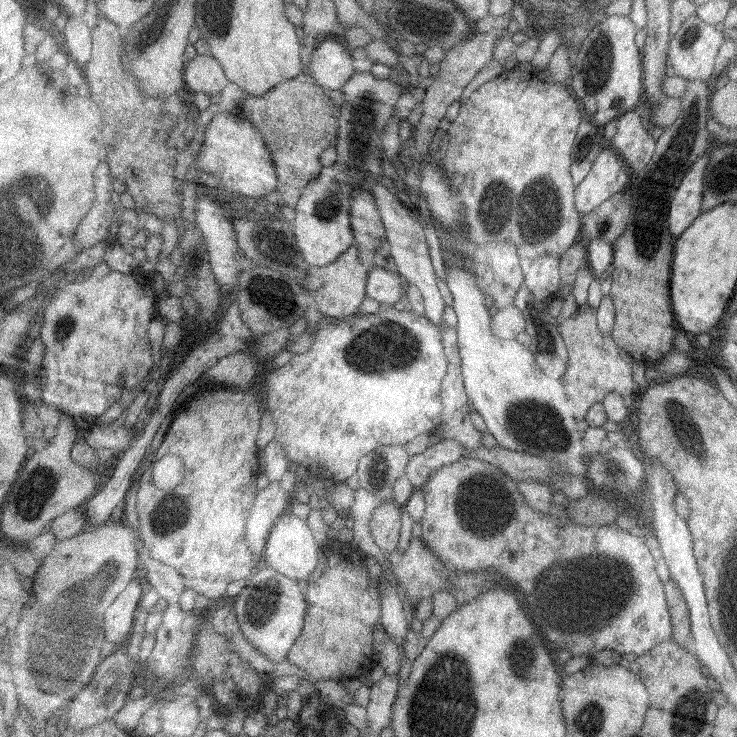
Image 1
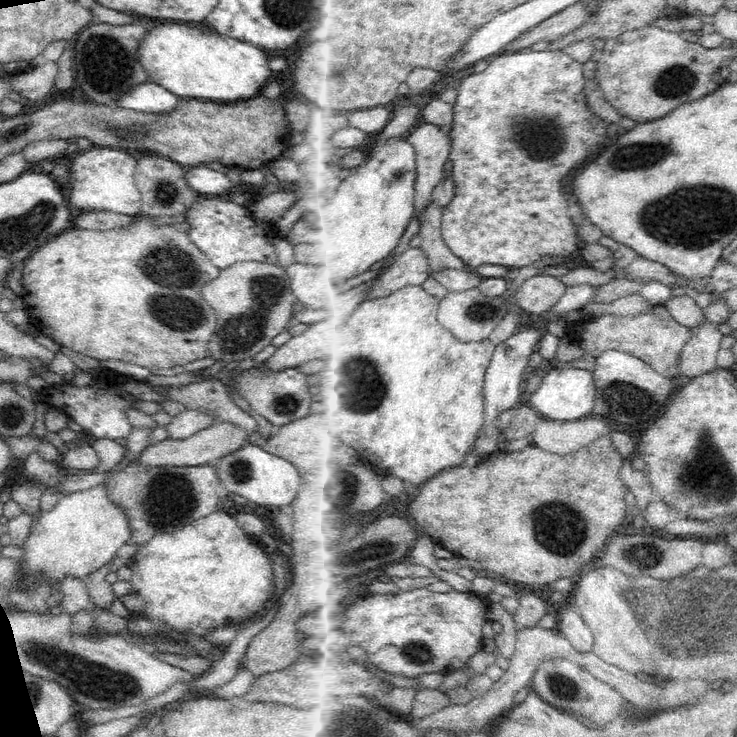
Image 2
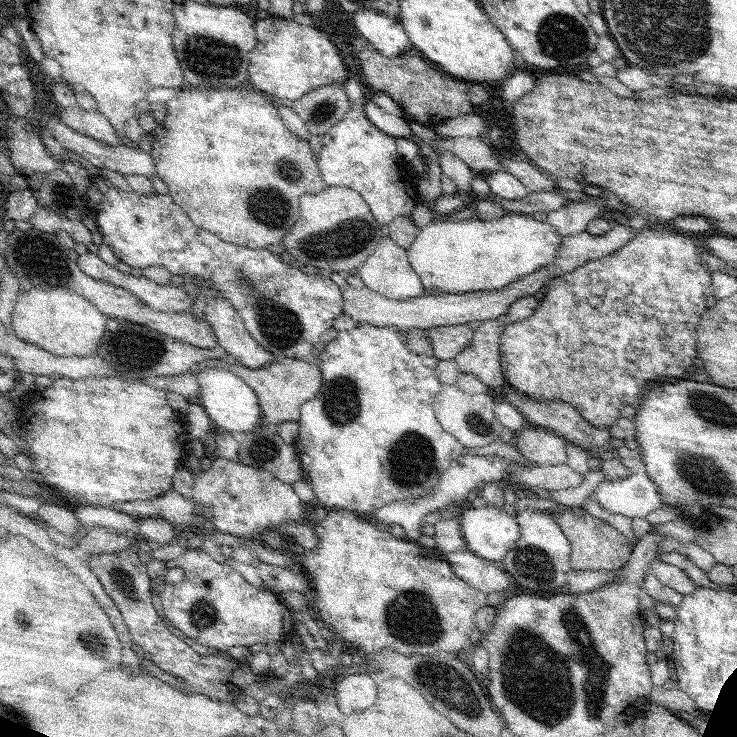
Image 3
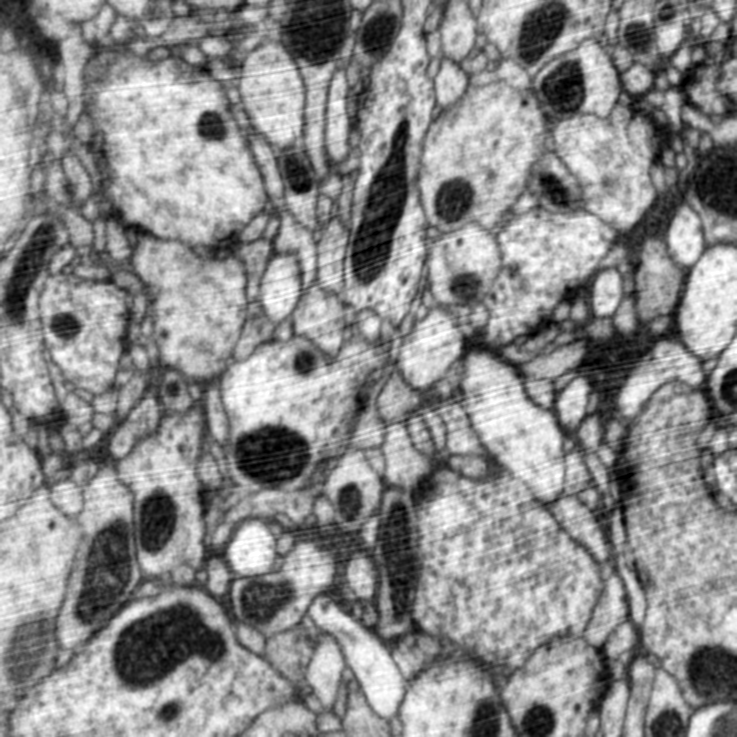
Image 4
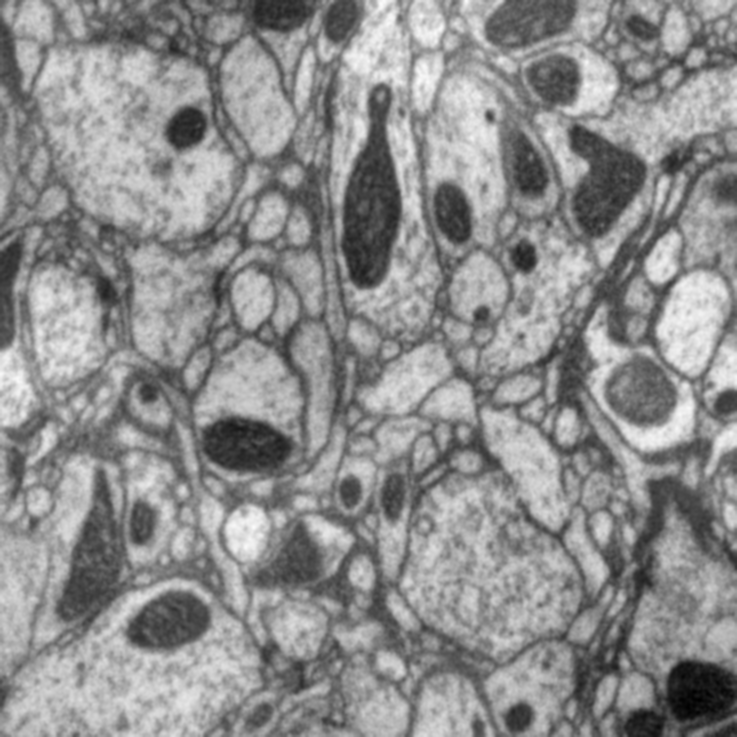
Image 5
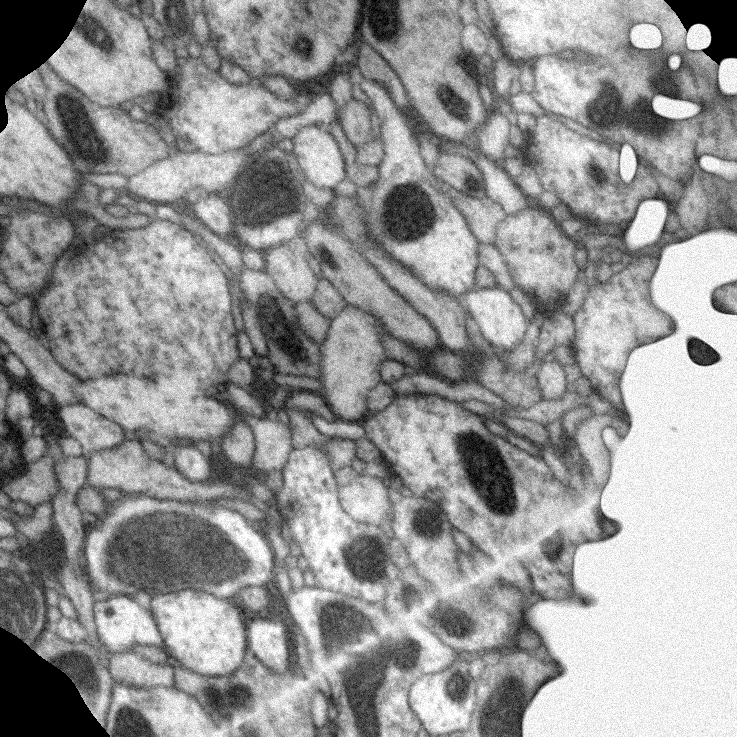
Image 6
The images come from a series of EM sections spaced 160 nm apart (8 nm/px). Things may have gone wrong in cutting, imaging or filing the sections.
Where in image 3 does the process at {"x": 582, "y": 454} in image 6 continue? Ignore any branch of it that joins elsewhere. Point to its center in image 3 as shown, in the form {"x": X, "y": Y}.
{"x": 62, "y": 320}

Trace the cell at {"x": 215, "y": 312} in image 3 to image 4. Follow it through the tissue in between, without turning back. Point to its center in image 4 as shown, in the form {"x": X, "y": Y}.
{"x": 333, "y": 245}

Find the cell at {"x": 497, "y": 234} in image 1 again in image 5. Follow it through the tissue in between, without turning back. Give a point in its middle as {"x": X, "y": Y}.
{"x": 465, "y": 177}

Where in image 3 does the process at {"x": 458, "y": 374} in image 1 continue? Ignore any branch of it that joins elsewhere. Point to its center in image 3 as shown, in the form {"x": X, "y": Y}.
{"x": 448, "y": 341}

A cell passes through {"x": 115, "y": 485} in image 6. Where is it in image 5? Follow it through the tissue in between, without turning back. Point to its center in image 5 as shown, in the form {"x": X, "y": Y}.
{"x": 600, "y": 488}

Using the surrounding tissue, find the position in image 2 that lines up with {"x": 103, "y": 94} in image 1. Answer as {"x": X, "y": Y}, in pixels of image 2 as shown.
{"x": 142, "y": 695}

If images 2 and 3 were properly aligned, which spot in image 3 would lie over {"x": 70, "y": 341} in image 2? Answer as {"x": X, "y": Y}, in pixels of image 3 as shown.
{"x": 168, "y": 162}

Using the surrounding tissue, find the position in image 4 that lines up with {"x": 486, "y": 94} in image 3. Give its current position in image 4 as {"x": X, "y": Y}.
{"x": 682, "y": 343}

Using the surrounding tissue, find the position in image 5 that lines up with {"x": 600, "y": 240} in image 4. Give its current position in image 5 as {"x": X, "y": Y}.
{"x": 602, "y": 256}

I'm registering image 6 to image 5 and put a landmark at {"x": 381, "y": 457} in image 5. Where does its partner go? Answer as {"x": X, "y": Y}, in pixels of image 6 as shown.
{"x": 289, "y": 320}

